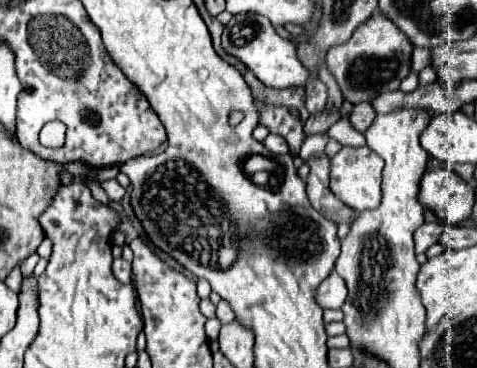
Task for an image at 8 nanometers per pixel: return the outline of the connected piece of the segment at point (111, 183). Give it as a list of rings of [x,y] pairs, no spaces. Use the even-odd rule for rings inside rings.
[[[105,180],[105,182],[101,182],[101,186],[103,186],[103,190],[107,192],[109,198],[123,198],[125,192],[127,192],[117,180]]]

